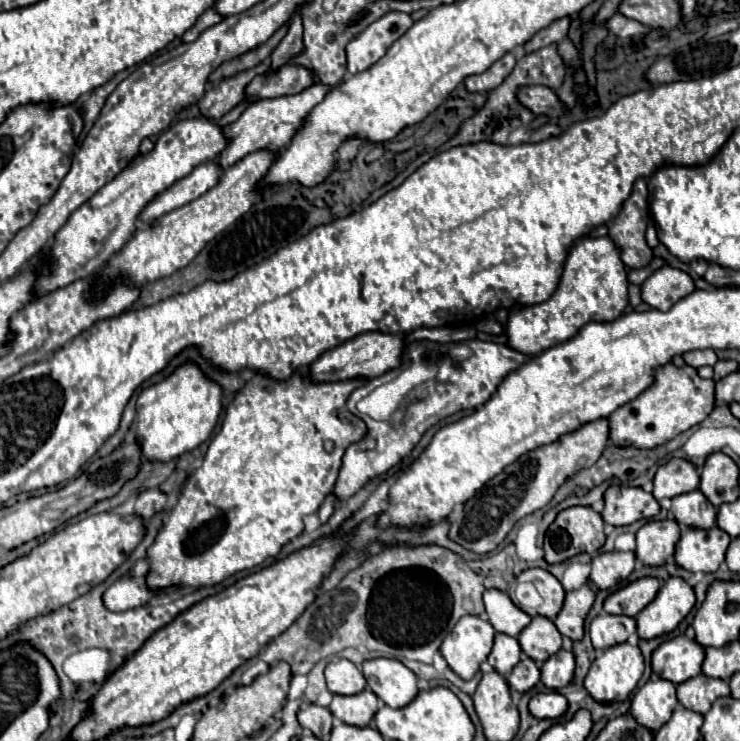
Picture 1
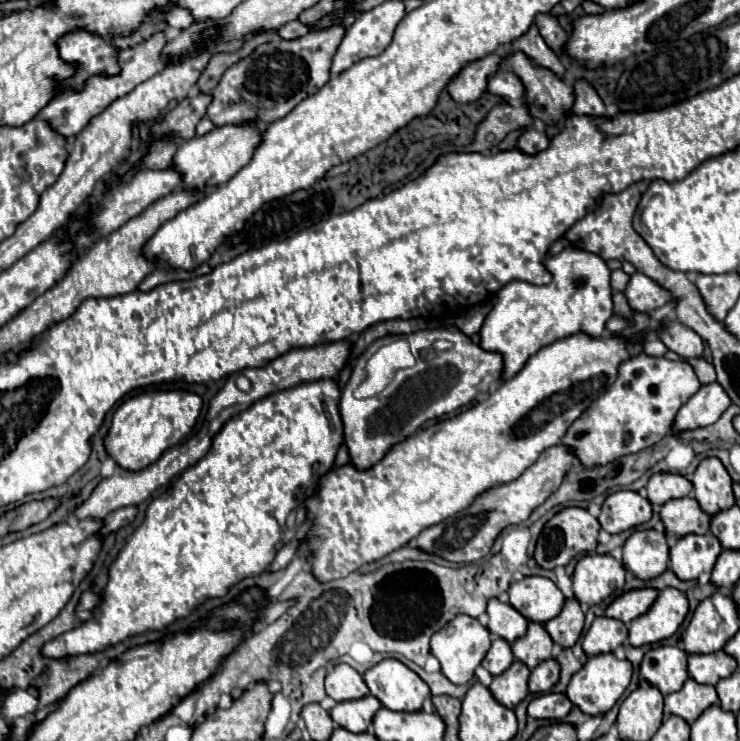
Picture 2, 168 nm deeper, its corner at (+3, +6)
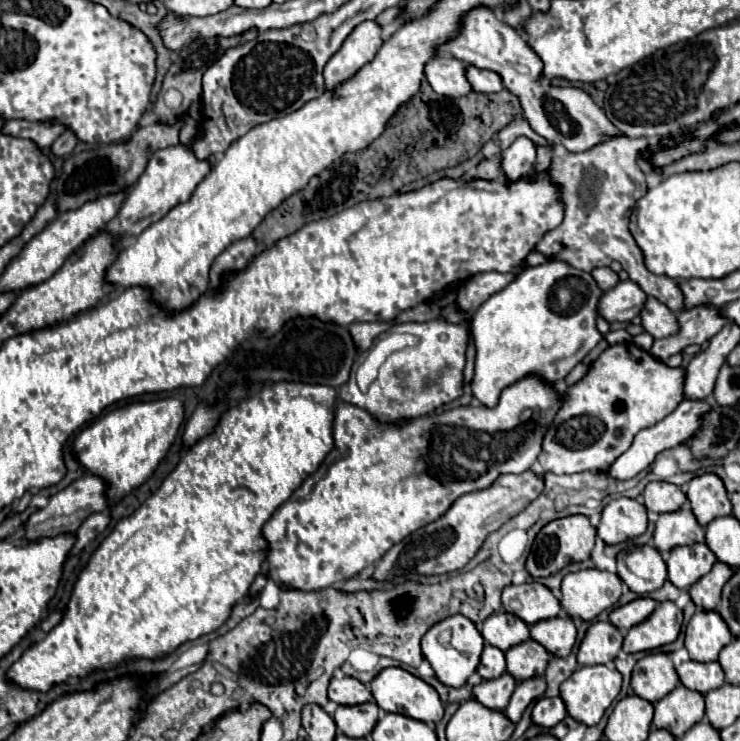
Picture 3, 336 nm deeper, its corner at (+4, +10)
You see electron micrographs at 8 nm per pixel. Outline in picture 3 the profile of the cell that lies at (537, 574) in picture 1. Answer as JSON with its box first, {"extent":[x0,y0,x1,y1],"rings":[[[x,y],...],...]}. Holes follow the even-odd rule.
{"extent":[503,584,561,624],"rings":[[[509,584],[503,590],[503,608],[509,614],[519,616],[525,624],[537,624],[547,618],[555,618],[561,612],[561,602],[553,596],[553,592],[539,584]]]}

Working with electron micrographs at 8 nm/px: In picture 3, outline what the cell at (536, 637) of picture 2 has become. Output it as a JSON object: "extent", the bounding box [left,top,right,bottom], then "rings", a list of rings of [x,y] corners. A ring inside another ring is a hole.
{"extent":[505,638,551,680],"rings":[[[533,638],[509,648],[505,652],[507,660],[507,672],[515,680],[527,680],[533,676],[541,676],[545,672],[545,666],[549,662],[551,654],[545,646],[535,642]]]}

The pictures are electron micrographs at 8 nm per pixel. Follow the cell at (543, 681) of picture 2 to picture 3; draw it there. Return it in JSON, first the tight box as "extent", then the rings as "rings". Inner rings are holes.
{"extent":[505,676,547,722],"rings":[[[535,676],[535,678],[529,678],[529,680],[521,680],[517,682],[517,688],[511,696],[511,702],[509,706],[505,708],[505,714],[513,720],[513,722],[519,722],[523,710],[533,702],[537,700],[539,696],[543,696],[543,692],[547,690],[547,682],[543,676]]]}

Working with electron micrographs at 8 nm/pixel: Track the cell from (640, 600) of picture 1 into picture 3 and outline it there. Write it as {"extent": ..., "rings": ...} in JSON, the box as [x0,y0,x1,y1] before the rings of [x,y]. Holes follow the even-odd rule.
{"extent":[609,598,655,632],"rings":[[[637,598],[637,600],[631,600],[627,602],[625,606],[619,606],[615,608],[611,614],[609,614],[609,620],[611,624],[615,624],[621,632],[627,632],[631,626],[643,622],[655,608],[655,600],[651,598]]]}

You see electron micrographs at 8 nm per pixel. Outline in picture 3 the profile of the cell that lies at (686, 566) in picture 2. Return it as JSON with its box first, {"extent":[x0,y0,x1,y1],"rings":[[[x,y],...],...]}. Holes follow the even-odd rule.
{"extent":[667,542,715,588],"rings":[[[703,542],[693,546],[677,546],[667,556],[669,580],[677,588],[691,588],[701,576],[705,576],[713,568],[715,560],[715,554]]]}

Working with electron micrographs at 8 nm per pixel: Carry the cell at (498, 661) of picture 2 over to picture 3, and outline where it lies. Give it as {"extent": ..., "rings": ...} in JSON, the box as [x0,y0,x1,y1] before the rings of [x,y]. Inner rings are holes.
{"extent":[477,644,505,680],"rings":[[[487,644],[481,654],[481,664],[479,664],[477,672],[483,680],[499,678],[501,674],[505,674],[505,654],[497,646]]]}

